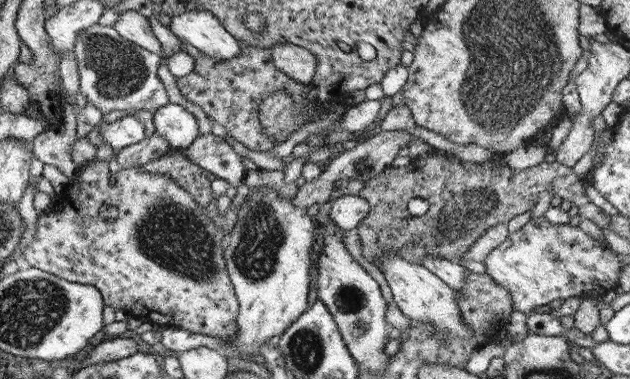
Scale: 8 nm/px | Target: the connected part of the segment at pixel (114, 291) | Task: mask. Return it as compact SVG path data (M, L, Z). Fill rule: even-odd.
M95 158L86 164L85 168L81 168L79 178L70 180L68 186L59 194L54 209L47 211L38 211L37 224L35 225L35 234L29 244L23 248L21 255L23 259L30 263L30 267L35 267L47 273L53 273L56 277L69 282L80 282L84 285L93 285L100 291L104 303L104 307L113 307L115 311L125 311L141 318L145 322L152 322L157 327L177 327L198 333L208 335L209 337L220 338L221 340L235 339L237 337L237 313L239 313L239 302L235 295L234 286L230 281L227 271L227 264L224 258L224 248L226 241L224 240L223 230L218 227L211 219L213 212L211 209L201 207L193 196L181 188L179 184L171 176L165 174L151 174L151 172L141 172L141 165L133 164L126 171L119 171L115 175L115 183L111 183L111 172L109 165L99 158ZM102 205L113 205L118 211L117 219L107 221L99 216L99 209Z

